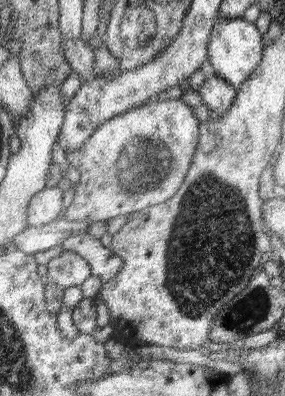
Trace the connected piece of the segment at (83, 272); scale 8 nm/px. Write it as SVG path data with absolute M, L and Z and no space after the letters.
M63 251L56 257L53 257L46 265L47 281L56 284L61 292L69 287L83 285L92 274L91 264L85 257L81 257L81 255L74 251Z

